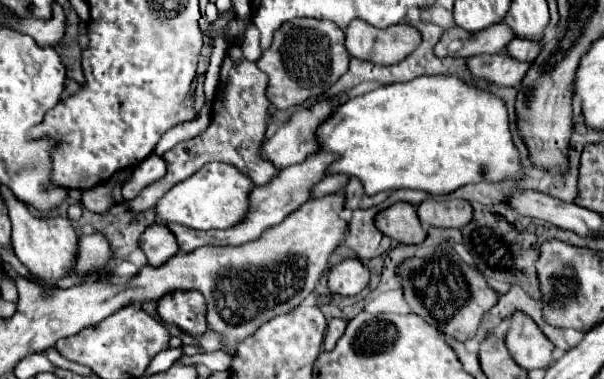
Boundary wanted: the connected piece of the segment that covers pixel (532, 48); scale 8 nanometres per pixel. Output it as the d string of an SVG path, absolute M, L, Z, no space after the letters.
M515 38L503 52L521 60L521 62L533 62L541 50L543 42L537 40L523 40L523 38Z

